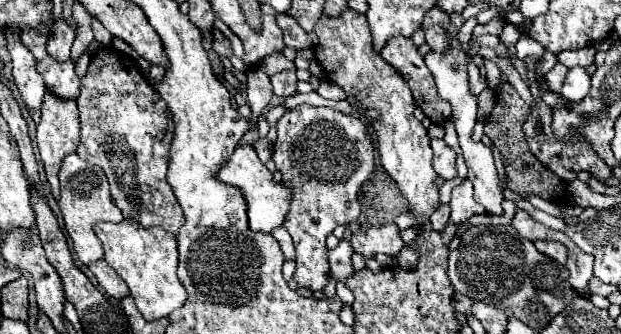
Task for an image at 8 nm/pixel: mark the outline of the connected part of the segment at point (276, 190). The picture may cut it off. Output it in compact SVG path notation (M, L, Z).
M252 145L236 147L234 155L230 157L230 163L226 163L226 167L222 167L222 171L218 171L216 179L242 189L242 193L246 195L246 203L248 203L248 219L250 219L252 231L272 233L276 227L280 227L286 221L286 213L290 211L292 189L274 181L272 171L268 171L268 167L262 165L262 161L258 159Z

